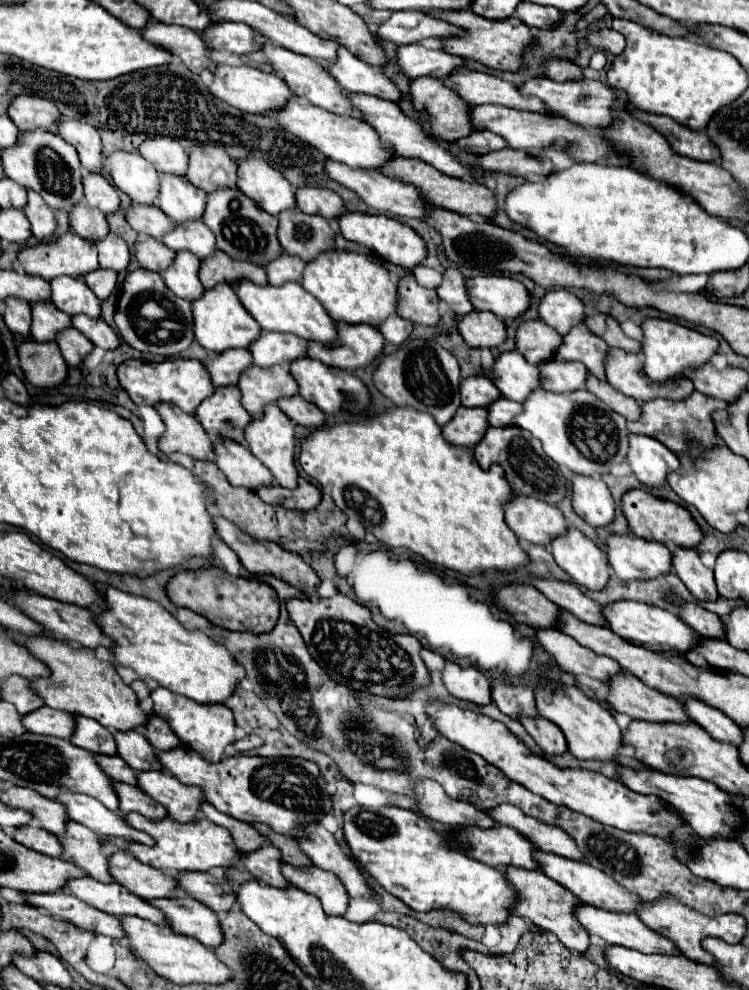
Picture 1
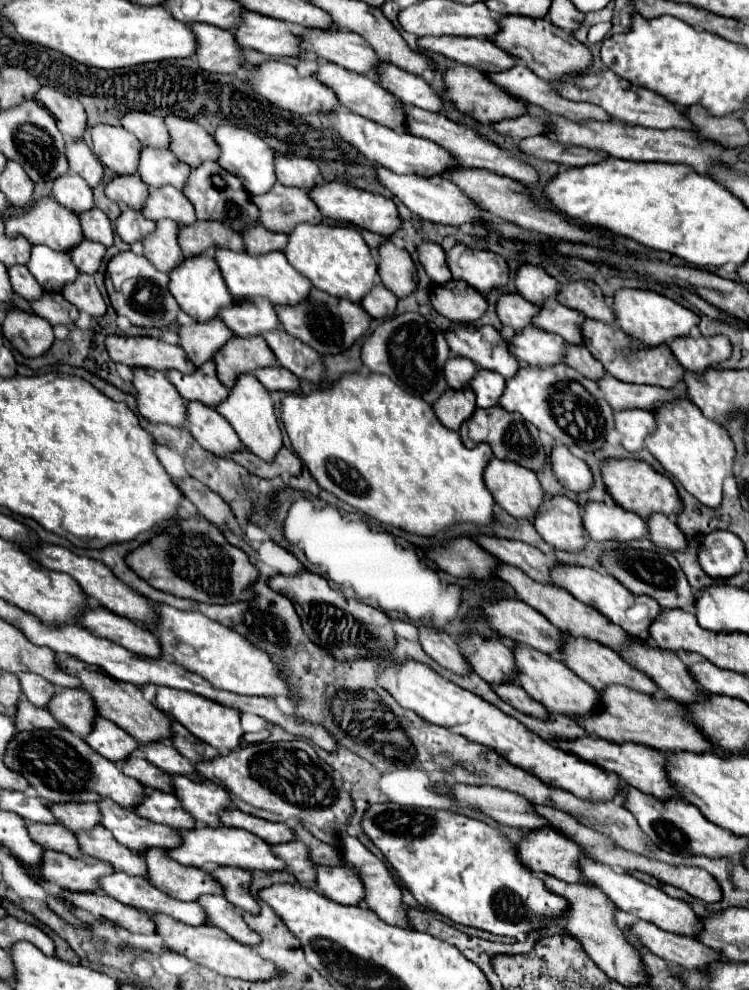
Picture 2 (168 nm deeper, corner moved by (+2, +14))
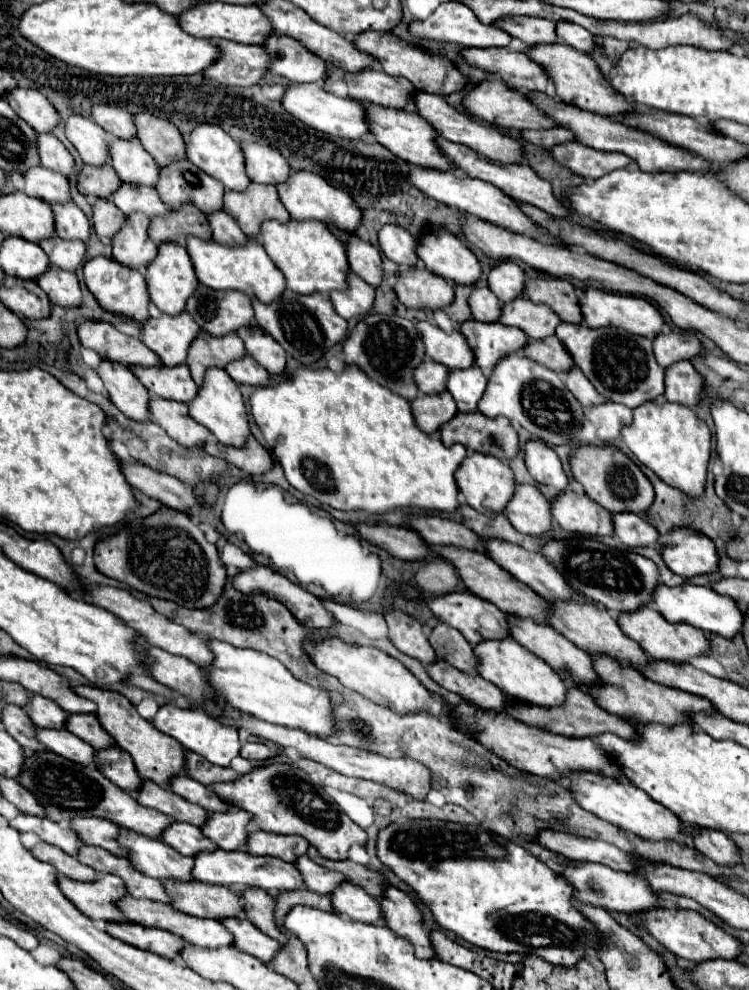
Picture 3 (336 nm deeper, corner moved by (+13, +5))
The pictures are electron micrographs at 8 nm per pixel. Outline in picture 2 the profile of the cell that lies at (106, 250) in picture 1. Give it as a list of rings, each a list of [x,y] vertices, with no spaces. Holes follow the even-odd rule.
[[[92,208],[92,212],[88,210],[88,212],[80,214],[78,218],[80,218],[82,230],[84,230],[84,238],[96,240],[96,242],[104,244],[106,248],[110,248],[114,244],[114,226],[100,208]]]

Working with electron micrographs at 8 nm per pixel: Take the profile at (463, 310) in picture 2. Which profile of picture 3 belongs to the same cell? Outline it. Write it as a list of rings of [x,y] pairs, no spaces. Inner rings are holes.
[[[425,267],[401,269],[393,289],[405,307],[429,307],[433,311],[451,305],[455,295],[453,285],[447,279],[429,273]]]

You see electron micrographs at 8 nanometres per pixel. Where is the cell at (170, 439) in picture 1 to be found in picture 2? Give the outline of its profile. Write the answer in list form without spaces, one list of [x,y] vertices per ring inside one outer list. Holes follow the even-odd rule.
[[[136,368],[132,384],[138,392],[138,410],[148,422],[180,428],[188,424],[186,402],[164,372]]]

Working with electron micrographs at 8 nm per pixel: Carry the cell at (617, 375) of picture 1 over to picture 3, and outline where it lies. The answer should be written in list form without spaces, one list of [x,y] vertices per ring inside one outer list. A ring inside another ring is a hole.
[[[559,323],[555,335],[571,353],[575,365],[585,373],[585,377],[607,401],[635,409],[641,403],[663,395],[665,369],[661,369],[661,365],[657,365],[655,361],[651,339],[633,335],[619,327],[591,329],[583,323]]]

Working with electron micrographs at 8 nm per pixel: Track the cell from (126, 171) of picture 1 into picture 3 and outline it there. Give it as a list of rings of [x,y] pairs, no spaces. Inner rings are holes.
[[[73,115],[65,121],[65,135],[71,145],[79,151],[83,163],[105,165],[109,161],[107,153],[107,133],[89,117]]]

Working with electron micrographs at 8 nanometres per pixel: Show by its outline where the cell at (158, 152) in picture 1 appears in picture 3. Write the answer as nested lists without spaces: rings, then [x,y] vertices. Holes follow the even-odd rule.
[[[95,105],[91,109],[91,117],[107,133],[111,133],[119,139],[135,139],[137,129],[135,129],[131,113],[125,113],[125,109],[111,107],[111,105]]]

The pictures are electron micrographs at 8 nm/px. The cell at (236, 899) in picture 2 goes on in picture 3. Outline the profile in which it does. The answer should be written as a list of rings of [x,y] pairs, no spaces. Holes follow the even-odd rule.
[[[245,889],[243,891],[243,899],[245,899],[245,915],[265,933],[269,933],[269,937],[277,939],[281,945],[287,939],[287,935],[281,931],[281,927],[275,923],[275,899],[261,889]]]

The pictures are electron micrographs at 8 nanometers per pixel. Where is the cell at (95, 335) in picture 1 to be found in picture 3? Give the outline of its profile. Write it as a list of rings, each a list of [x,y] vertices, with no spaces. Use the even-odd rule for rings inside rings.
[[[51,265],[49,273],[41,273],[41,277],[37,277],[37,285],[59,307],[81,305],[81,289],[75,273],[69,273],[65,269],[57,269]]]

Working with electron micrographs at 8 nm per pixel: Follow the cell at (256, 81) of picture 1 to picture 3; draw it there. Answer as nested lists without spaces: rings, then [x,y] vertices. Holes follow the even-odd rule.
[[[303,83],[303,85],[289,87],[283,95],[283,107],[293,117],[305,121],[309,127],[319,129],[327,135],[335,135],[335,137],[343,137],[343,139],[361,139],[363,135],[371,133],[367,127],[365,105],[361,101],[349,99],[349,97],[343,99],[333,93],[327,93],[319,83]]]

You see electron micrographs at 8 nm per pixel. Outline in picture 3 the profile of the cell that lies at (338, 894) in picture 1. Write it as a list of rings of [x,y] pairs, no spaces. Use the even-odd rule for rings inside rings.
[[[341,883],[335,893],[331,893],[331,901],[337,913],[349,915],[351,919],[363,921],[363,923],[381,923],[383,921],[383,911],[377,899],[373,899],[365,889],[351,885],[351,883]]]

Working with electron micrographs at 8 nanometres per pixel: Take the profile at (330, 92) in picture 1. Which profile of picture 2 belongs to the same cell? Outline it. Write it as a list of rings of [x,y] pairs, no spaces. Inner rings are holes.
[[[318,58],[316,64],[318,64],[318,68],[316,68],[314,76],[324,86],[332,88],[332,92],[336,94],[340,106],[344,106],[344,108],[348,108],[348,110],[352,110],[352,112],[356,112],[364,118],[370,118],[378,124],[394,128],[394,130],[400,130],[404,126],[404,112],[400,112],[400,100],[396,96],[388,94],[384,88],[380,88],[370,76],[360,76],[356,72],[348,72],[346,68],[340,68],[338,64],[328,64],[322,58]]]

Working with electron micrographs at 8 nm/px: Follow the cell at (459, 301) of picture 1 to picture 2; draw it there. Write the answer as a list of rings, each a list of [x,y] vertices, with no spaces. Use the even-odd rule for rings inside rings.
[[[424,242],[418,246],[418,250],[420,250],[420,262],[434,284],[446,284],[448,280],[452,280],[452,272],[446,262],[446,252],[438,244]]]

